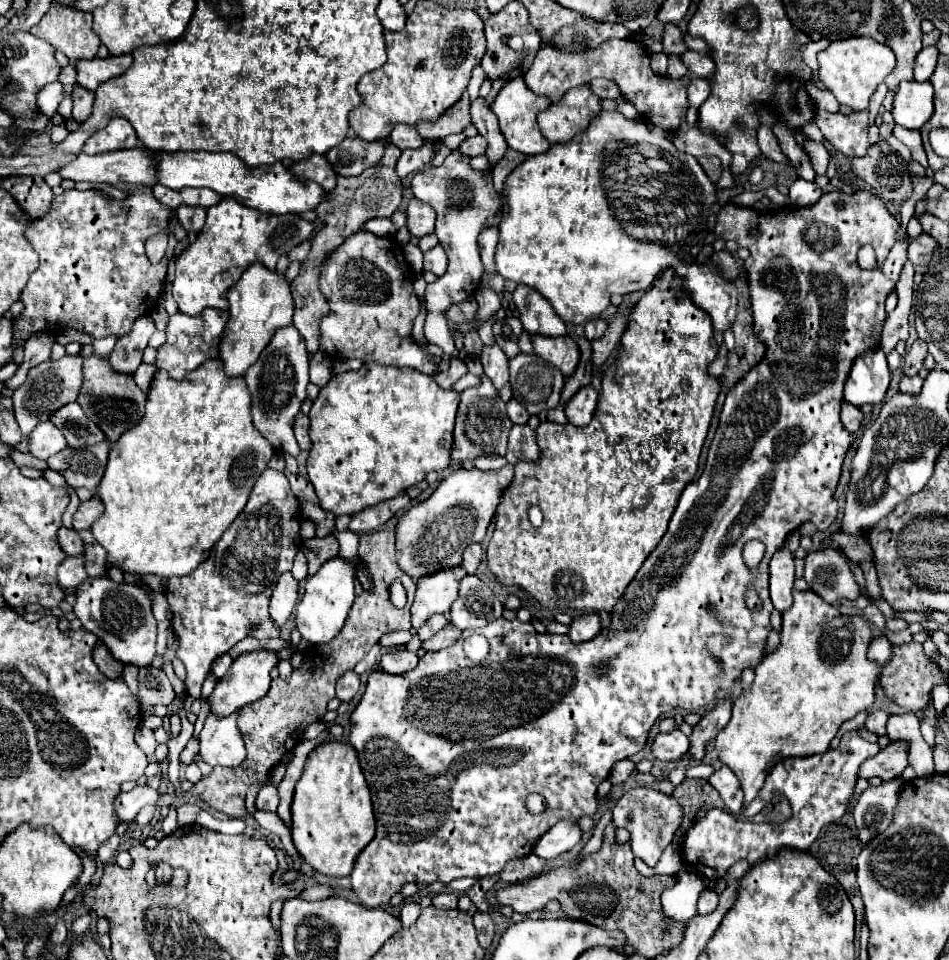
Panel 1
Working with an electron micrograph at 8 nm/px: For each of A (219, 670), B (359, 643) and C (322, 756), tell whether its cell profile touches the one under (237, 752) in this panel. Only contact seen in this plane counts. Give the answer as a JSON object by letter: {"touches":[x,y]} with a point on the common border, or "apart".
{"A":"apart","B":{"touches":[244,744]},"C":"apart"}

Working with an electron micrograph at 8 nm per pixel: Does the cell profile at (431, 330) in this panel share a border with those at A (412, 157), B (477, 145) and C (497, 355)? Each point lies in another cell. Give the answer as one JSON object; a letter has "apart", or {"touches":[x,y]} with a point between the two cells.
{"A":{"touches":[422,168]},"B":{"touches":[464,153]},"C":"apart"}

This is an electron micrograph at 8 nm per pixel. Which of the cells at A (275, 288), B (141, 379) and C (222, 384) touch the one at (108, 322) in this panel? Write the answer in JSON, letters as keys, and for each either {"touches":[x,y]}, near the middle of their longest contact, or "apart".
{"A":"apart","B":"apart","C":"apart"}

